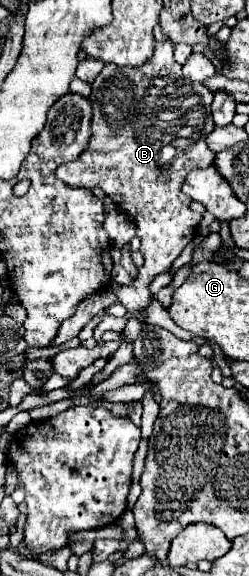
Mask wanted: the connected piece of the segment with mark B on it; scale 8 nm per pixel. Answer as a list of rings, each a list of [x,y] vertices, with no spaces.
[[[170,41],[156,43],[150,61],[140,67],[118,67],[114,63],[108,63],[94,79],[92,95],[88,97],[94,109],[92,139],[88,143],[88,149],[76,161],[62,165],[56,173],[56,177],[66,181],[70,187],[104,189],[104,193],[118,205],[118,209],[122,209],[136,223],[136,235],[142,241],[140,249],[144,255],[144,267],[140,269],[136,283],[128,287],[112,287],[120,303],[126,307],[126,313],[142,311],[146,305],[150,305],[152,293],[148,287],[152,279],[170,269],[182,249],[192,241],[194,231],[202,221],[202,215],[190,209],[192,201],[180,191],[180,183],[184,183],[184,177],[192,169],[206,169],[214,161],[214,153],[206,147],[206,137],[214,129],[214,121],[210,115],[212,97],[214,95],[202,83],[184,79],[182,67],[174,61],[174,47]]]

